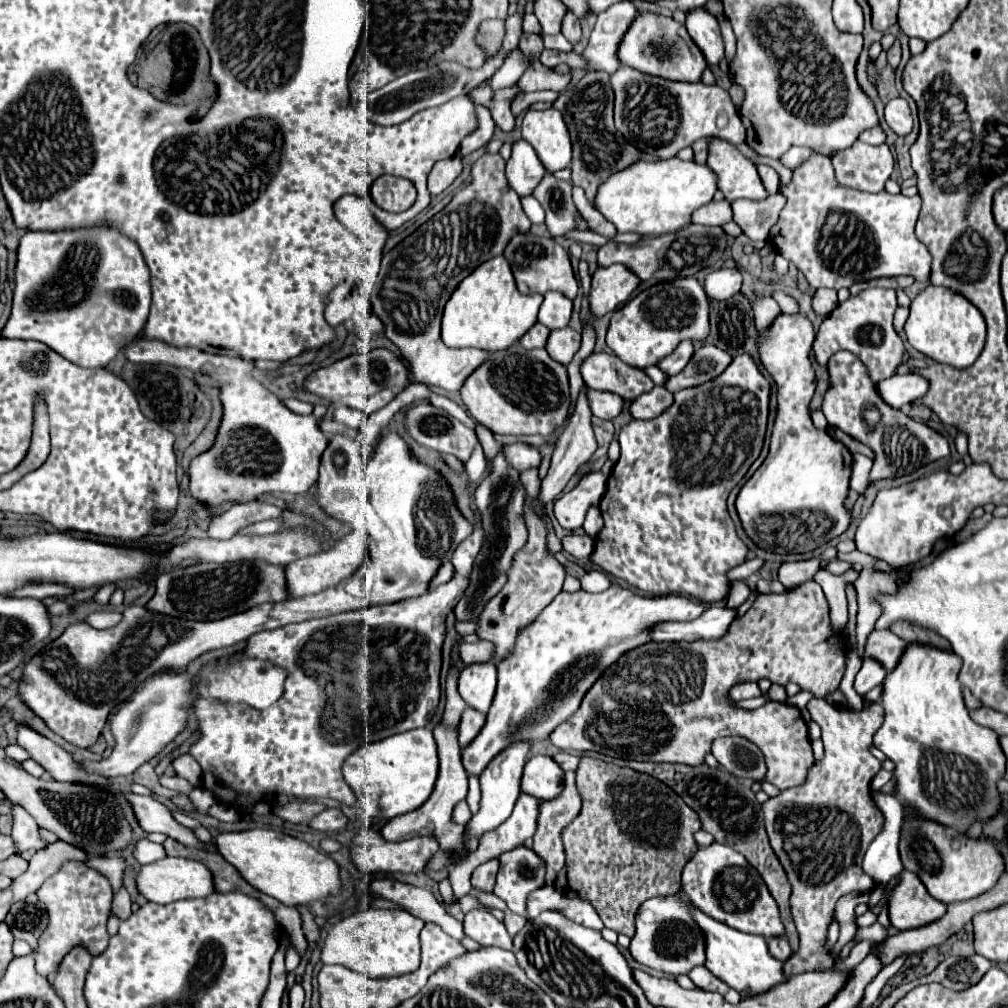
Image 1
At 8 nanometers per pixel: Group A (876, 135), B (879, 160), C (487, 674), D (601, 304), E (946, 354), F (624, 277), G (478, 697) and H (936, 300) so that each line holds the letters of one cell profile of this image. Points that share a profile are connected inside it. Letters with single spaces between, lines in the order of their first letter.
A
B
C G
D F
E H

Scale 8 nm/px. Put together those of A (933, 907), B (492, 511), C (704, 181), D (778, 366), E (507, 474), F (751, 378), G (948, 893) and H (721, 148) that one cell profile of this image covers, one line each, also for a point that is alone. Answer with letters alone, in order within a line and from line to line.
A
B E
C
D
F
G
H

